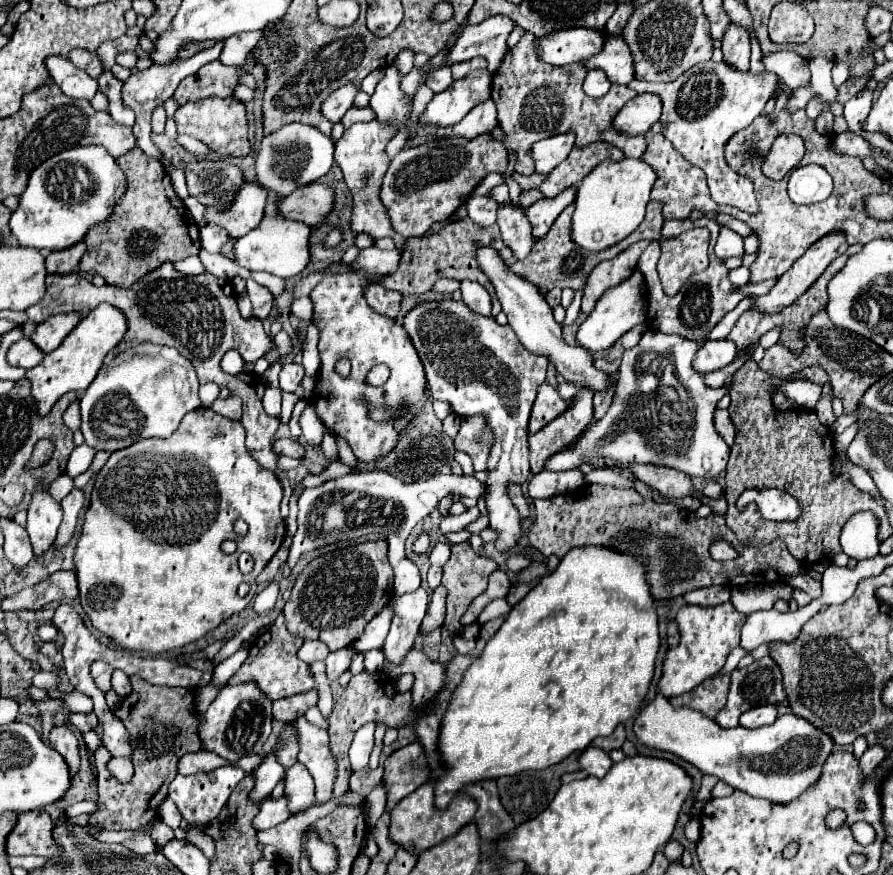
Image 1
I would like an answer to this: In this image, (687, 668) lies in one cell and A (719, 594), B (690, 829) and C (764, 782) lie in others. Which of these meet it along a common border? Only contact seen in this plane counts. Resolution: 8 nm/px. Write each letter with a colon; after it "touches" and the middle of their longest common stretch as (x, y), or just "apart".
A: touches (707, 606)
B: apart
C: touches (663, 695)

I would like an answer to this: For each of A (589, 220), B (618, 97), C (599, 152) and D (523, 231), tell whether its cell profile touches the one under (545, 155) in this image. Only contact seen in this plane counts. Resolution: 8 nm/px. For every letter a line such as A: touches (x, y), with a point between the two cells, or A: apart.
A: apart
B: touches (550, 137)
C: touches (560, 161)
D: apart

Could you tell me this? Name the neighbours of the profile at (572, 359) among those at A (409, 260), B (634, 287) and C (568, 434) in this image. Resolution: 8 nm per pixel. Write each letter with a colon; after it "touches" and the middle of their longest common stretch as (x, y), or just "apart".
A: touches (487, 274)
B: touches (585, 348)
C: touches (588, 389)

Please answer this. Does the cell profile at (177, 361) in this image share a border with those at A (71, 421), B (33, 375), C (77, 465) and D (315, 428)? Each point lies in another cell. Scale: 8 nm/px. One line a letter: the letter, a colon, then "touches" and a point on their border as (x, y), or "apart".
A: touches (80, 413)
B: touches (93, 379)
C: touches (91, 446)
D: apart

